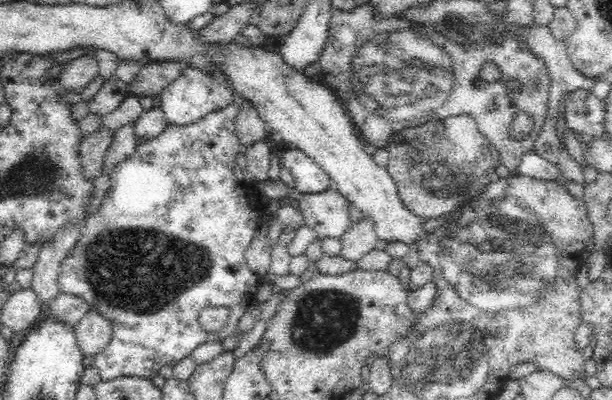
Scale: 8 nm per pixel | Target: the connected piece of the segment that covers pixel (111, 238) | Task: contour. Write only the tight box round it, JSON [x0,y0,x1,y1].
[58,100,259,381]

